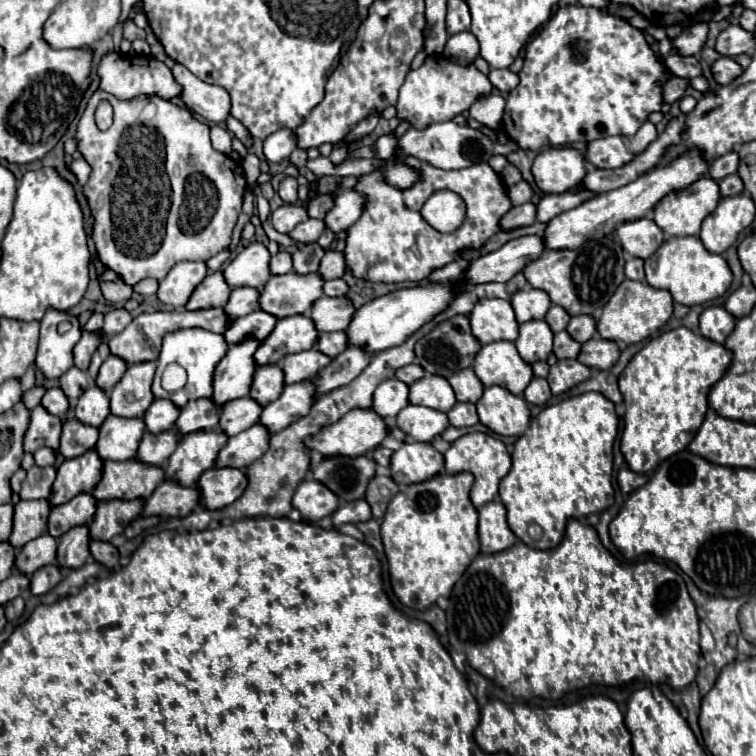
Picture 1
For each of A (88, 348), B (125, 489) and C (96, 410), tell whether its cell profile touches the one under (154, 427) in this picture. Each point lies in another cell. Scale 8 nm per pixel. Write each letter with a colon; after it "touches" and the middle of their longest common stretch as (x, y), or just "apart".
A: apart
B: apart
C: apart

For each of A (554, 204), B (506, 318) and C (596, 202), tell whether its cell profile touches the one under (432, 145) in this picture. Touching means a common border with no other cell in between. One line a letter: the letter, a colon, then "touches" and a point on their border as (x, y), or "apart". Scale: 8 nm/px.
A: apart
B: apart
C: apart

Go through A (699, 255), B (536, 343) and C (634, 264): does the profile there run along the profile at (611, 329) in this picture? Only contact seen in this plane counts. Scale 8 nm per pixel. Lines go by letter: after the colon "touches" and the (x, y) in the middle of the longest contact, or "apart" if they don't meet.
A: touches (661, 289)
B: apart
C: touches (634, 279)

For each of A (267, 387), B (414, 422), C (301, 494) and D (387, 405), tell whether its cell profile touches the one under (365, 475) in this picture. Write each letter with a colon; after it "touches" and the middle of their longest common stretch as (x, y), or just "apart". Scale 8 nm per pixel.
A: apart
B: apart
C: touches (326, 487)
D: apart

